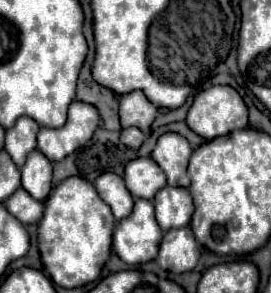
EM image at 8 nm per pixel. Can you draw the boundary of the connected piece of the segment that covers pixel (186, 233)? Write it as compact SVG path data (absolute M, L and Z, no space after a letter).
M189 227L169 229L163 235L157 263L165 271L185 273L197 265L200 254L200 246L193 239L193 233L189 231Z

